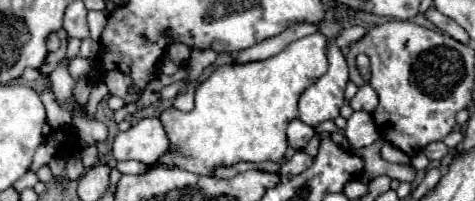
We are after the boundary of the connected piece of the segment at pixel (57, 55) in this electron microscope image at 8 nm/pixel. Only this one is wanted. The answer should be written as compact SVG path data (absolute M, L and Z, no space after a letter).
M62 40L60 50L58 50L58 52L50 52L50 54L46 56L44 64L40 66L40 72L42 72L42 74L50 74L50 72L58 66L58 62L60 62L60 60L64 58L64 54L66 54L66 46L68 46L68 42L66 42L66 40Z

